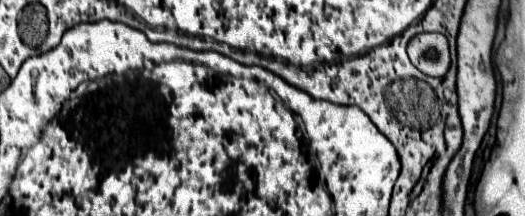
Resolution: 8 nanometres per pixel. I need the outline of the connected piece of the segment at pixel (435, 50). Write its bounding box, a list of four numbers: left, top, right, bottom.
[407,34,449,76]

